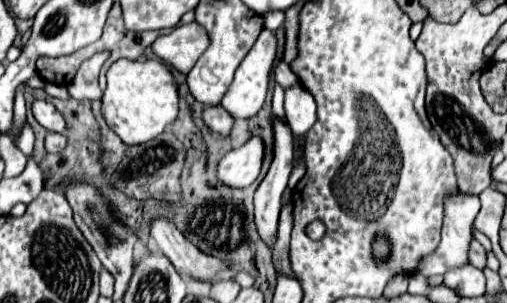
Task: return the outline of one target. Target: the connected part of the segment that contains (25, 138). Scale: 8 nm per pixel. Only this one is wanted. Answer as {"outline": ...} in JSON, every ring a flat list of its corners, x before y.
{"outline":[[28,124,24,126,22,134,18,136,16,146,22,150,22,154,24,154,24,156,30,156,30,154,32,154,32,146,34,146,34,134,32,134,32,130,30,130,30,126,28,126]]}

